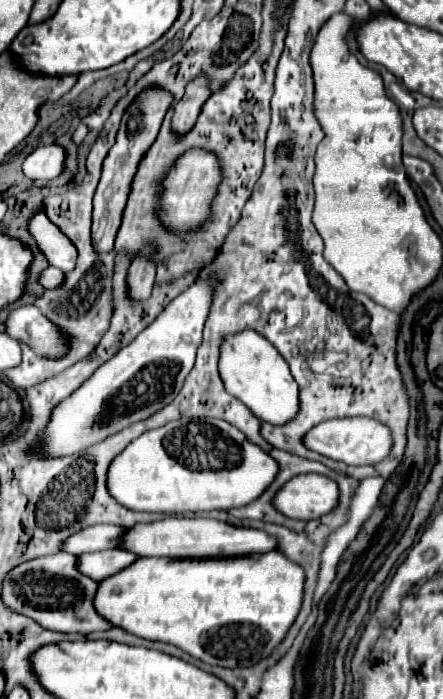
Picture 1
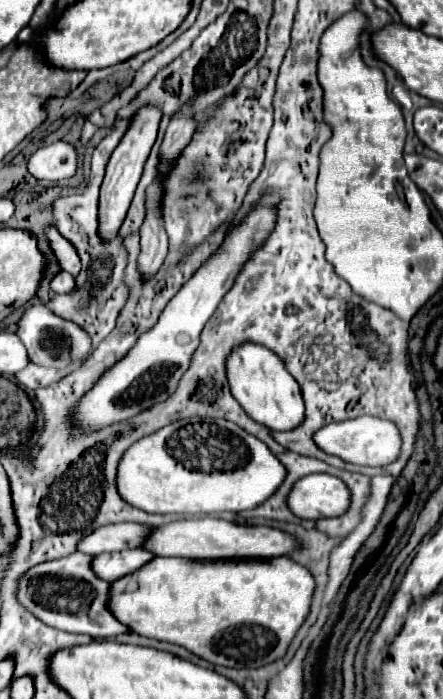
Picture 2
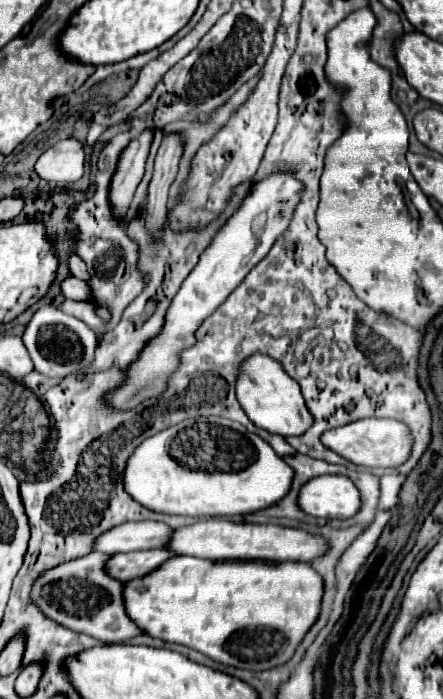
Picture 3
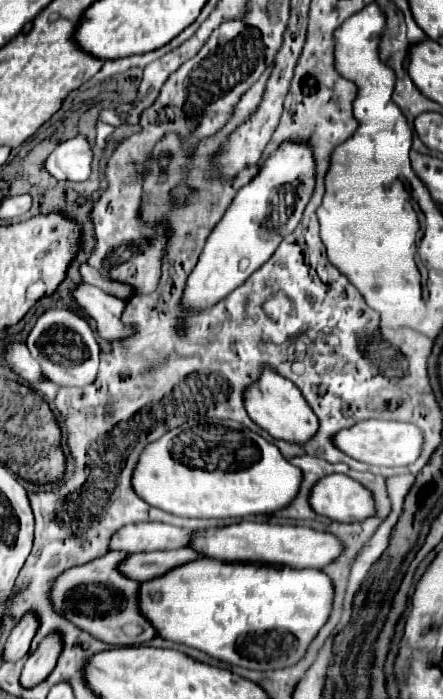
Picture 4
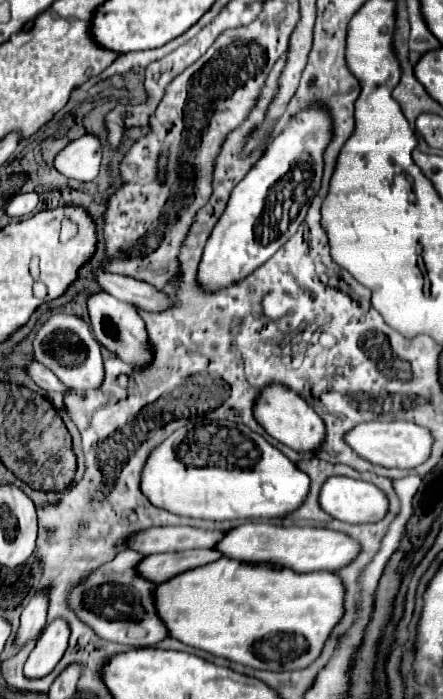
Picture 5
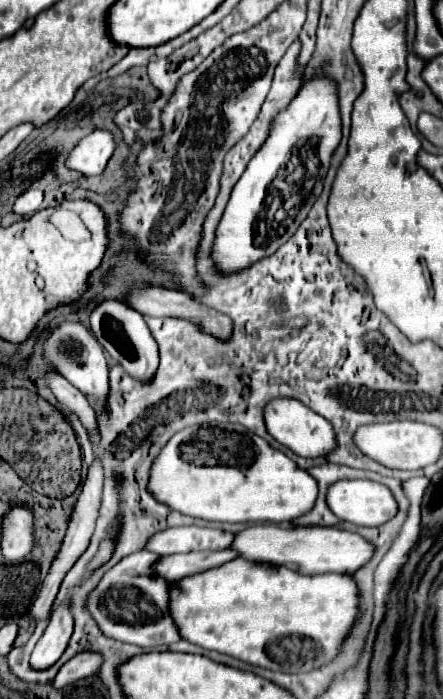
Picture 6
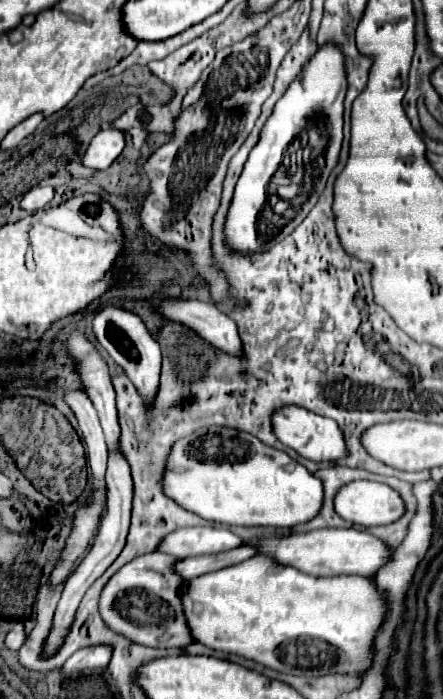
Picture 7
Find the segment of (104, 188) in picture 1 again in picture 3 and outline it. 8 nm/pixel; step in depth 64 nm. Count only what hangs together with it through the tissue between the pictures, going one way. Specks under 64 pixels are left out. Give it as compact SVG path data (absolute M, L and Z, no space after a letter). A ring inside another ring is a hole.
M146 128L134 140L130 140L130 144L118 156L116 172L112 174L108 186L108 200L112 204L112 212L116 220L122 220L132 204L136 186L144 176L144 164L150 152L152 138L154 138L154 130Z

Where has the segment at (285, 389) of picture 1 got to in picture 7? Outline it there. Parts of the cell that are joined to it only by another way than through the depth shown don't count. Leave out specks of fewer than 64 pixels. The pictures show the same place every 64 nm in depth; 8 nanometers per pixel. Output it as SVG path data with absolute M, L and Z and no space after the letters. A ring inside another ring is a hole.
M300 406L278 408L272 414L272 430L276 432L276 438L284 446L296 450L300 456L314 460L314 462L334 462L334 460L344 458L348 454L346 444L344 444L344 436L340 432L338 424L330 418L318 416L318 414L308 412L306 408L300 408Z

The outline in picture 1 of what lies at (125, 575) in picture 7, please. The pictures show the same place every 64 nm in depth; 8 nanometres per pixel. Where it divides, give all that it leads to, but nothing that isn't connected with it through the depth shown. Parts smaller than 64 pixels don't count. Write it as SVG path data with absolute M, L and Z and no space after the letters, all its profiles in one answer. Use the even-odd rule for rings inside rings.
M58 552L22 562L16 568L12 568L12 572L8 572L8 576L2 582L2 600L14 612L20 612L36 620L48 630L88 634L88 632L102 632L112 628L112 624L108 624L94 610L92 600L96 588L98 588L96 580L76 570L76 556Z

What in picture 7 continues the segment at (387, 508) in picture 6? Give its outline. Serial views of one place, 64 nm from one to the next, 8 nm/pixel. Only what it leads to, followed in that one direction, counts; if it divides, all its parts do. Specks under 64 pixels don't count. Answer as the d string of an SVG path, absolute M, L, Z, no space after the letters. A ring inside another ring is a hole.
M354 480L336 492L334 510L340 518L368 528L396 522L404 514L404 502L386 484Z

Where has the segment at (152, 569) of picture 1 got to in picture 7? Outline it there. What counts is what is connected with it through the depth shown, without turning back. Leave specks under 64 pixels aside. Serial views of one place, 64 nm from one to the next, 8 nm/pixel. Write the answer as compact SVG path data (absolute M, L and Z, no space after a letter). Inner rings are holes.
M254 556L242 564L232 564L188 580L180 590L180 598L194 642L294 676L322 676L330 672L358 674L366 670L372 658L376 628L382 624L386 612L384 596L380 596L376 586L364 576L312 578L292 566L274 562L268 556Z

